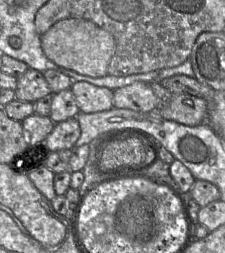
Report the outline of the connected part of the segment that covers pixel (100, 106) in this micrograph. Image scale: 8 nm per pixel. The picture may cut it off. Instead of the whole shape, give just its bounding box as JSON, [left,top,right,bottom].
[71,81,113,113]

